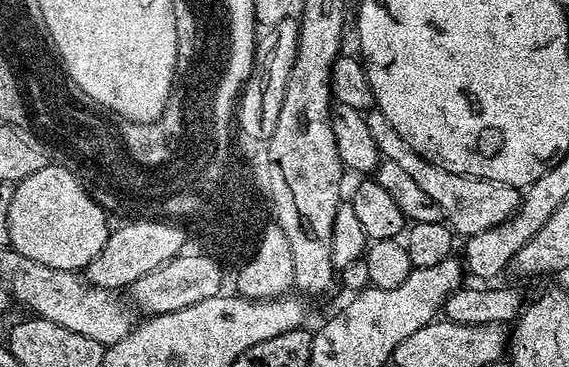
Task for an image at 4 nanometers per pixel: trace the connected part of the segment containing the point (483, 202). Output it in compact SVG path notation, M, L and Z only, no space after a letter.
M369 111L364 114L367 127L371 131L371 139L375 139L378 154L389 161L394 161L407 176L413 180L413 185L425 197L430 197L439 208L445 212L444 220L454 234L465 233L466 238L474 237L476 233L487 231L496 225L504 225L519 204L518 190L507 185L494 185L487 181L479 181L468 177L454 177L437 166L430 164L425 158L413 152L401 136L387 123L387 119L379 111Z

